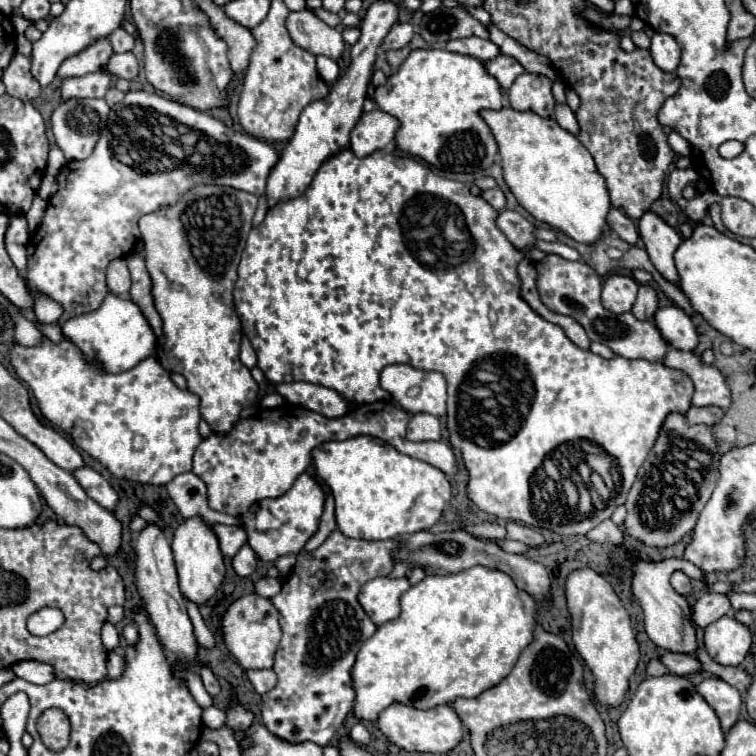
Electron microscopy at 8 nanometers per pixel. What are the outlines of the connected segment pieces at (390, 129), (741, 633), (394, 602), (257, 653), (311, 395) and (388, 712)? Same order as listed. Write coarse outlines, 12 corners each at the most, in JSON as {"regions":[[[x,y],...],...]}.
{"regions":[[[381,109],[363,113],[351,151],[365,157],[393,141],[399,121]],[[721,617],[703,635],[719,665],[739,665],[751,631],[735,617]],[[375,577],[359,603],[375,625],[399,615],[407,577]],[[249,593],[219,633],[243,669],[271,669],[279,611]],[[300,381],[275,390],[325,417],[341,417],[347,403],[323,385]],[[395,703],[375,725],[397,747],[449,753],[465,733],[449,705]]]}

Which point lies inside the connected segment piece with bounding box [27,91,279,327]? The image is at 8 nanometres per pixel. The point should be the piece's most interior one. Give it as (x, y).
(137, 165)

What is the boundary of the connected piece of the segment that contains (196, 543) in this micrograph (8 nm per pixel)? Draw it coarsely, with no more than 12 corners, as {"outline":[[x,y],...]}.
{"outline":[[201,517],[185,519],[173,549],[183,597],[217,593],[225,563]]}

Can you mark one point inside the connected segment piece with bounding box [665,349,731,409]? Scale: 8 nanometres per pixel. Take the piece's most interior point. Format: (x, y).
(711, 388)

